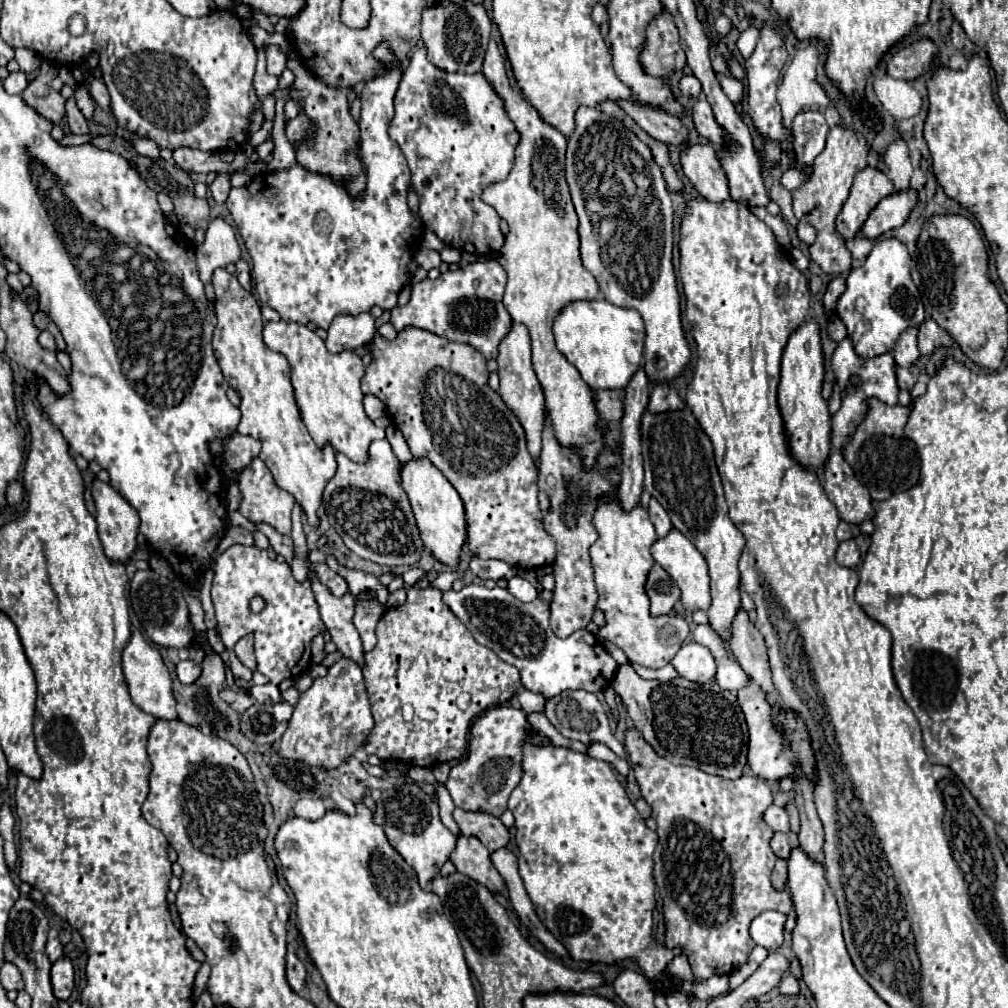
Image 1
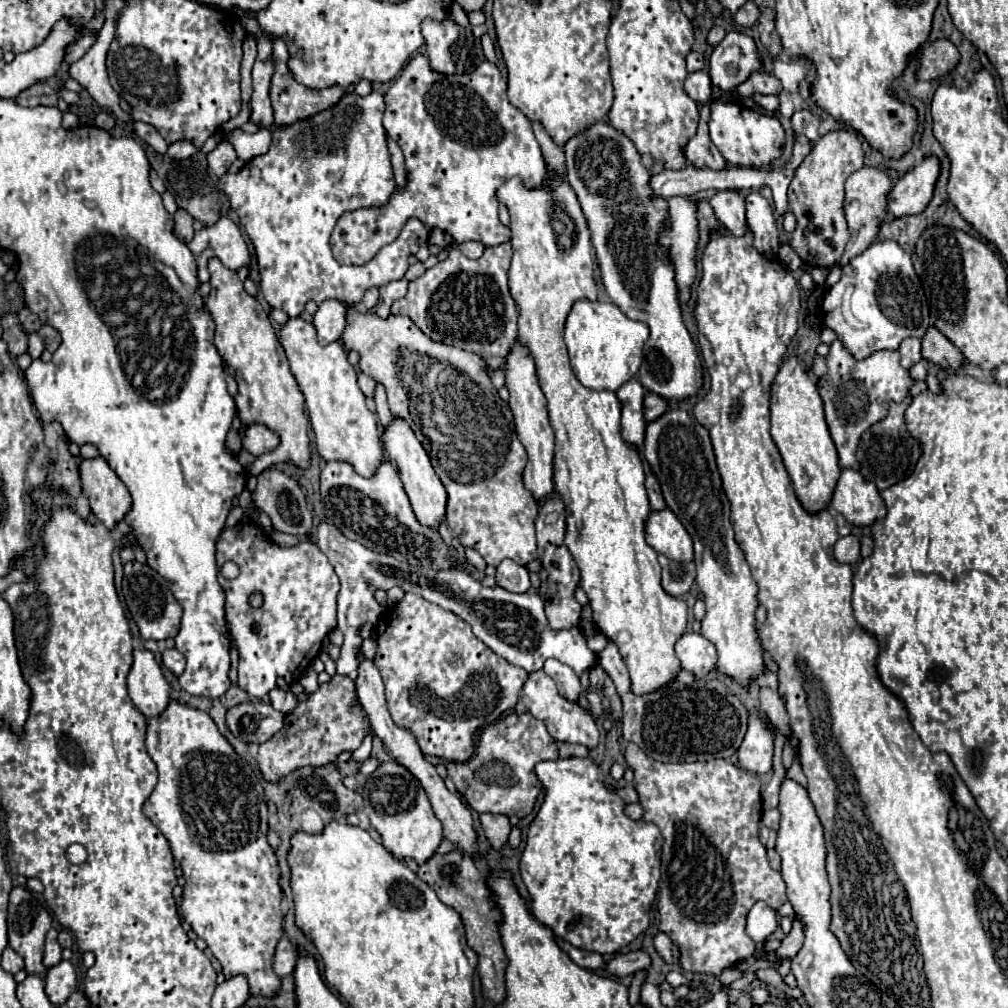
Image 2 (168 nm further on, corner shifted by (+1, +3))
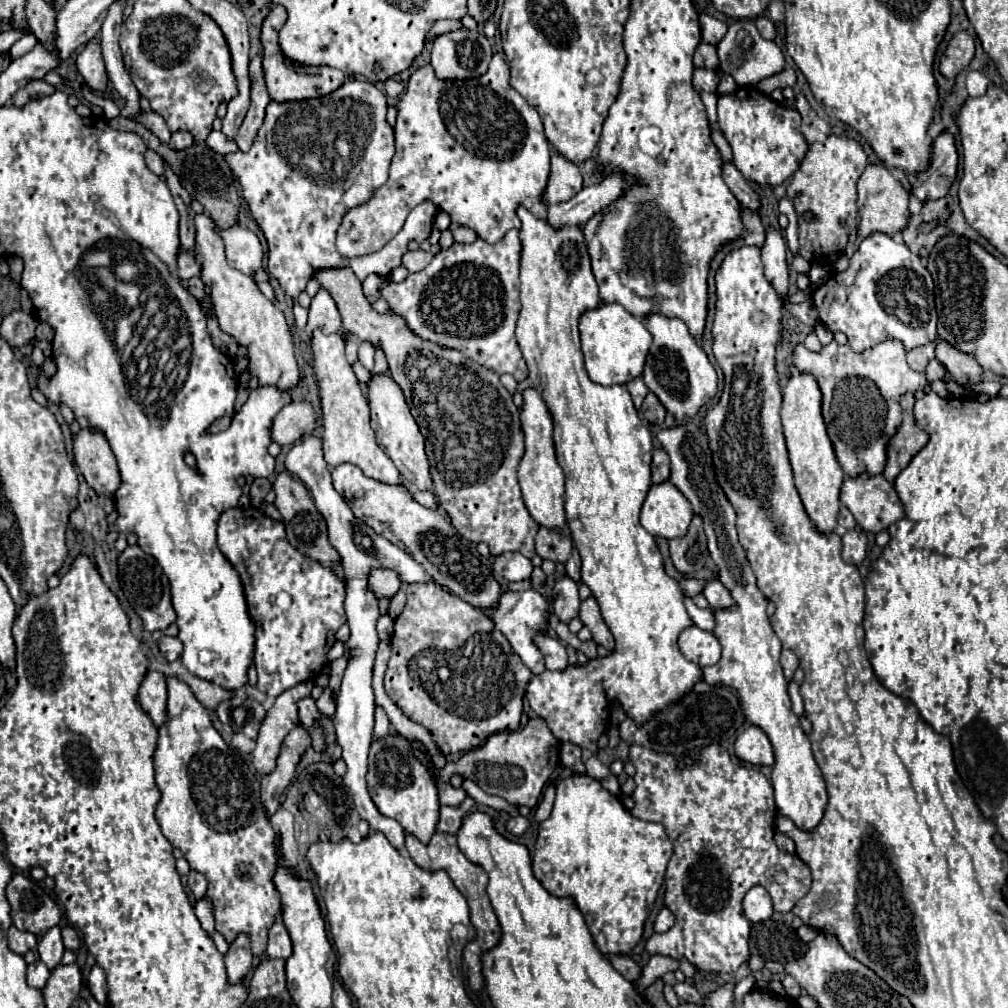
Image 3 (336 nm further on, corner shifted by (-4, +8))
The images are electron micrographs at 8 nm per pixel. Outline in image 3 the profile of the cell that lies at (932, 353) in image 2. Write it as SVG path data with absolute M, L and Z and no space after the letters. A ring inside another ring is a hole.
M937 338L937 348L935 348L935 358L949 370L951 378L957 380L959 384L969 384L969 382L981 382L983 380L983 368L977 364L977 360L945 340Z

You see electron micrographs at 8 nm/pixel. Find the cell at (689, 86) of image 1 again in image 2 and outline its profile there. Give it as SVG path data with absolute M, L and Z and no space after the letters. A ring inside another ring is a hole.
M706 71L690 73L686 83L684 83L684 89L696 103L704 103L712 97L712 81L710 81Z

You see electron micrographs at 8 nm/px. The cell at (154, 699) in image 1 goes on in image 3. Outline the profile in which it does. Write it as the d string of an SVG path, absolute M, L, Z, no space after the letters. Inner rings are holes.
M149 670L145 674L139 686L139 702L155 726L161 726L167 714L167 680L161 672Z

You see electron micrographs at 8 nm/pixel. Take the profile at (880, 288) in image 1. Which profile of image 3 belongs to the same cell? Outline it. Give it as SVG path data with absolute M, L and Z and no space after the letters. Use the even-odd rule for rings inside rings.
M871 234L859 244L859 250L849 260L847 270L833 274L823 286L813 292L813 306L817 308L821 322L831 332L839 330L847 336L853 352L869 350L889 338L901 340L903 346L911 350L915 346L935 342L937 338L937 312L933 290L933 278L921 264L921 258L917 254L913 254L905 244L895 242L887 234Z

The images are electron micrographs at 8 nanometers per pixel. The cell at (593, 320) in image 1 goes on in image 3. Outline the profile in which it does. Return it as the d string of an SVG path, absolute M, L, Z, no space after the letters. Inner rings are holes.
M601 304L599 308L581 314L579 334L585 368L593 382L601 386L613 386L625 384L631 378L641 376L653 336L639 316L633 316L621 304Z

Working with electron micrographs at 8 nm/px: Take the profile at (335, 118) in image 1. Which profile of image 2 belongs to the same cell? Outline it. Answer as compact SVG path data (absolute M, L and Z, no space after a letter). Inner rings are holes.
M272 35L272 57L274 57L274 75L272 75L272 85L270 85L270 101L272 101L276 125L290 125L298 119L306 119L312 113L318 113L320 109L334 105L344 95L344 89L340 85L332 85L326 89L308 89L296 81L292 81L292 75L288 73L288 65L286 65L288 49L284 45L284 39L278 35Z

